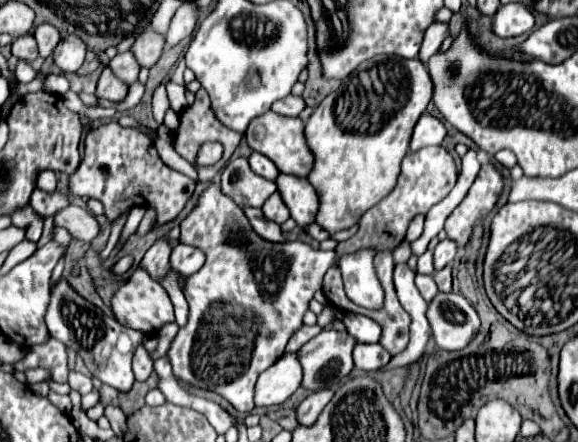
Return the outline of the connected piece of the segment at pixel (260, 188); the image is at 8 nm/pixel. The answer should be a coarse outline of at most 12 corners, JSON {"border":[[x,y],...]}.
{"border":[[244,157],[222,171],[222,193],[240,207],[262,207],[276,183]]}

